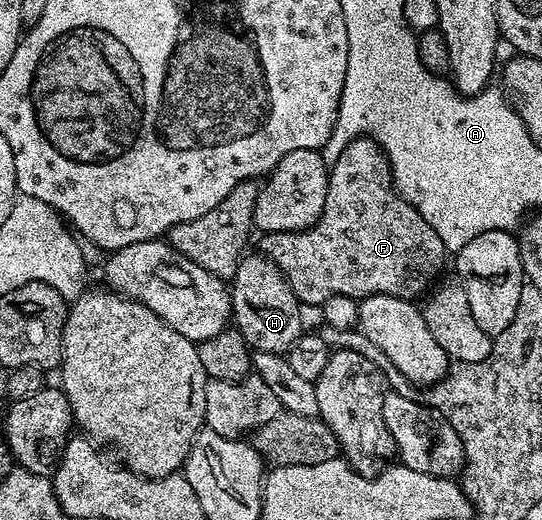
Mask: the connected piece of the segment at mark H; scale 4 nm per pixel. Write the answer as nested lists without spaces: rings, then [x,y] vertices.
[[[244,253],[237,264],[237,272],[229,279],[231,317],[234,329],[241,332],[252,351],[283,354],[304,333],[303,310],[299,297],[289,288],[287,277],[264,254]]]

